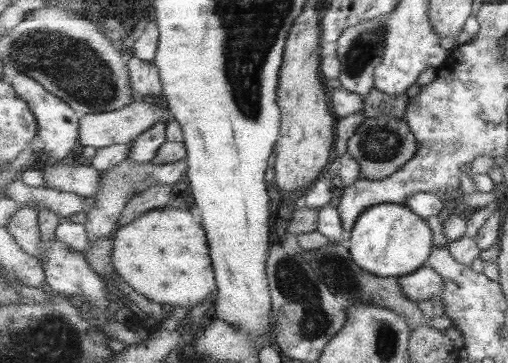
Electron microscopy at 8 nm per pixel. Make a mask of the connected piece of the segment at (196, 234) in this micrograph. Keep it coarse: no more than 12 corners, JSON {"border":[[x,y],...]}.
{"border":[[183,205],[115,234],[121,278],[159,304],[219,294],[207,229]]}

